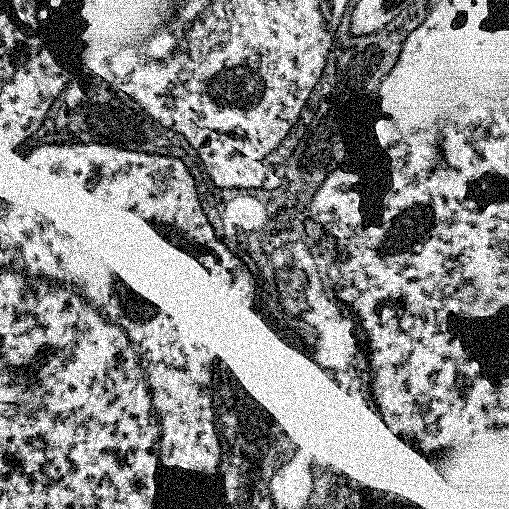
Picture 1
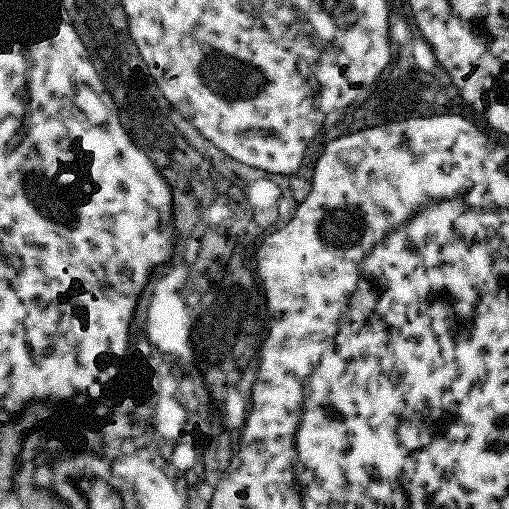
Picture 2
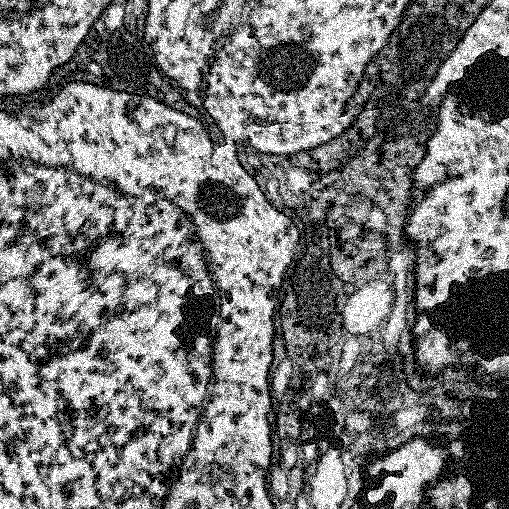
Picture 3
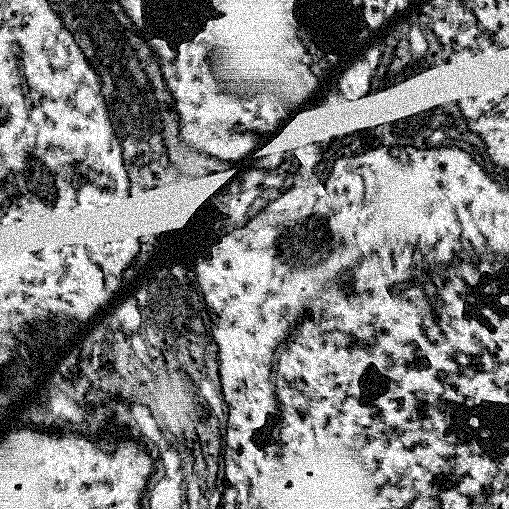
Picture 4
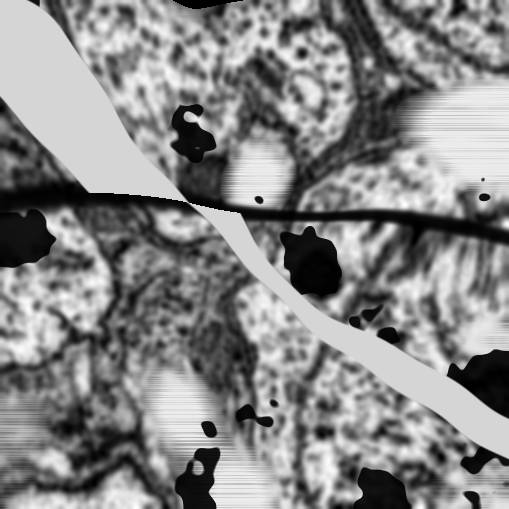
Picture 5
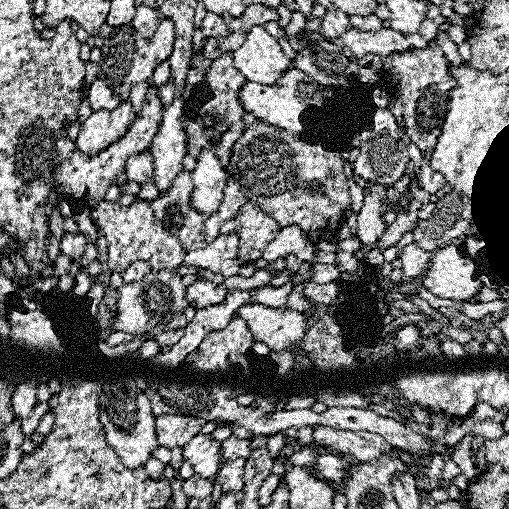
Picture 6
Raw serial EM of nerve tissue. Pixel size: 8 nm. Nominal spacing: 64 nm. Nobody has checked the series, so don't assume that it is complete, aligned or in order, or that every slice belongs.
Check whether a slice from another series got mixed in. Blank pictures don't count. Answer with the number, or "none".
6

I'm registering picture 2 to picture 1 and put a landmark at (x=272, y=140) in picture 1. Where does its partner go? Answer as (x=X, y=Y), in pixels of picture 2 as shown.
(x=206, y=128)

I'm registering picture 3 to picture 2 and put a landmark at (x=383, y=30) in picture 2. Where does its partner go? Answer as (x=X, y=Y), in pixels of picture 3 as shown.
(x=155, y=3)

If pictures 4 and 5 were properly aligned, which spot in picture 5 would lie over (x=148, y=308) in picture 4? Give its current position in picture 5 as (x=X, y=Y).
(x=192, y=368)

